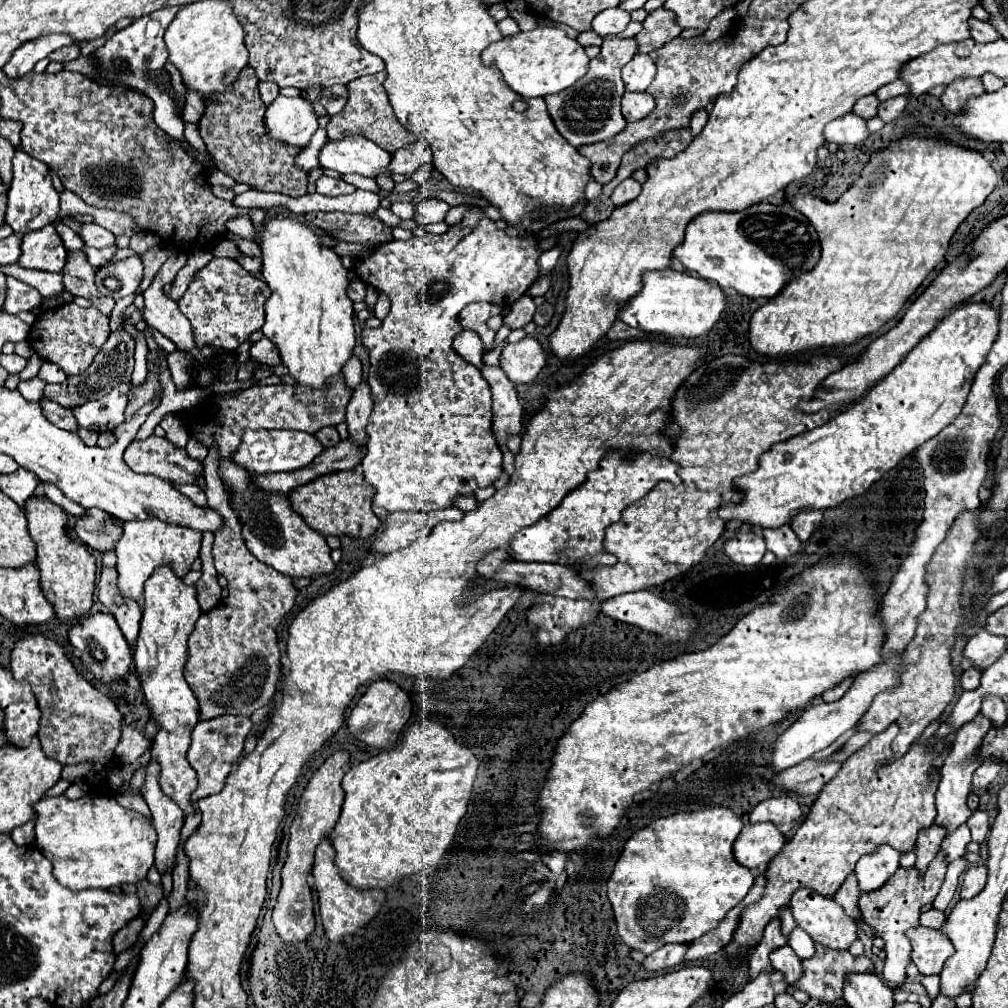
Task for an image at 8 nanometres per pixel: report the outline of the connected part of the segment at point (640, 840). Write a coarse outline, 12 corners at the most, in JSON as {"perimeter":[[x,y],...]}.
{"perimeter":[[725,807],[655,819],[607,881],[651,955],[715,929],[753,885]]}

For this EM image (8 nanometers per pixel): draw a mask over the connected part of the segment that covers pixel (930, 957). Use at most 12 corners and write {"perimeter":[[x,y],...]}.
{"perimeter":[[941,931],[907,935],[921,975],[939,975],[955,947]]}

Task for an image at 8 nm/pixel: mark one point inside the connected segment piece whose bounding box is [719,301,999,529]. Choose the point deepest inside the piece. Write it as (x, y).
(820, 468)

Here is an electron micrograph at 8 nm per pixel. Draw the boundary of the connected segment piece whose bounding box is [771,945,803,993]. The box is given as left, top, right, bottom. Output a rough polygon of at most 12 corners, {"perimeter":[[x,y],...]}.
{"perimeter":[[789,945],[771,953],[771,963],[793,993],[803,977],[801,959]]}

